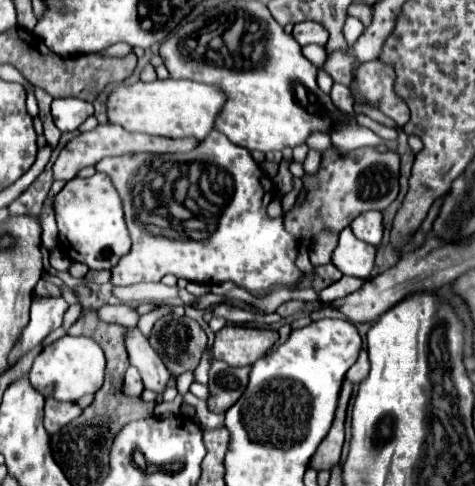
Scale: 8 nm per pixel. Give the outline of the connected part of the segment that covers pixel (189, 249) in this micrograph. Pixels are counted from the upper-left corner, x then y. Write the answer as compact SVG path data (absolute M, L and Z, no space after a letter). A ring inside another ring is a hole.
M212 130L208 138L204 138L200 146L188 154L122 154L104 158L94 168L112 180L118 196L122 198L126 226L132 238L132 250L110 270L110 284L130 286L140 282L160 282L162 276L174 274L178 278L186 278L188 282L208 286L234 282L236 286L254 292L268 292L276 284L288 286L288 290L296 288L302 276L294 264L298 256L298 242L286 232L282 218L272 220L266 214L266 206L272 200L268 196L268 186L272 186L272 180L262 176L260 166L252 160L248 150L232 144L228 138L224 138L224 134ZM178 180L186 182L186 194L180 204L190 212L190 218L176 218L170 210L172 200L176 200L174 188Z

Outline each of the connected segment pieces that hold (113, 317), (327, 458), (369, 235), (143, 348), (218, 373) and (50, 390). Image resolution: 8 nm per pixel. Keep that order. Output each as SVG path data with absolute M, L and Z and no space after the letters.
M116 304L116 306L102 306L96 310L98 318L104 322L114 322L122 326L136 326L138 314L132 304Z
M344 382L342 390L340 390L340 398L338 398L338 410L336 410L336 418L334 424L330 428L330 432L326 434L324 442L318 446L316 454L310 460L310 466L316 470L328 470L332 468L342 454L342 444L344 444L344 422L346 422L346 410L348 410L348 402L352 396L354 386L350 382Z
M378 210L364 212L350 224L350 228L356 234L356 238L378 246L384 236L384 216Z
M126 328L124 346L128 352L130 364L136 366L142 376L144 388L156 390L160 394L158 400L162 400L162 392L170 374L168 374L168 368L160 362L160 356L152 350L152 346L148 346L146 336L138 328Z
M212 360L210 382L208 382L210 388L208 408L216 414L224 414L230 406L234 406L248 386L248 376L250 376L250 366L232 368L226 362Z
M64 336L36 356L28 374L30 384L44 396L54 400L80 400L84 394L94 394L104 382L104 352L100 346L86 336Z

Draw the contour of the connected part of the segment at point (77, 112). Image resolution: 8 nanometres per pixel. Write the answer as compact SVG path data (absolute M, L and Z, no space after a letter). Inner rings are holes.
M58 98L52 102L52 118L60 132L76 130L88 116L92 116L94 108L90 102L76 98Z

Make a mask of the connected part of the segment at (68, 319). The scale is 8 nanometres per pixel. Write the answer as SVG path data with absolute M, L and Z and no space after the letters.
M72 304L68 308L68 312L66 312L66 316L64 316L64 324L62 326L68 330L80 318L80 314L82 314L82 304Z

